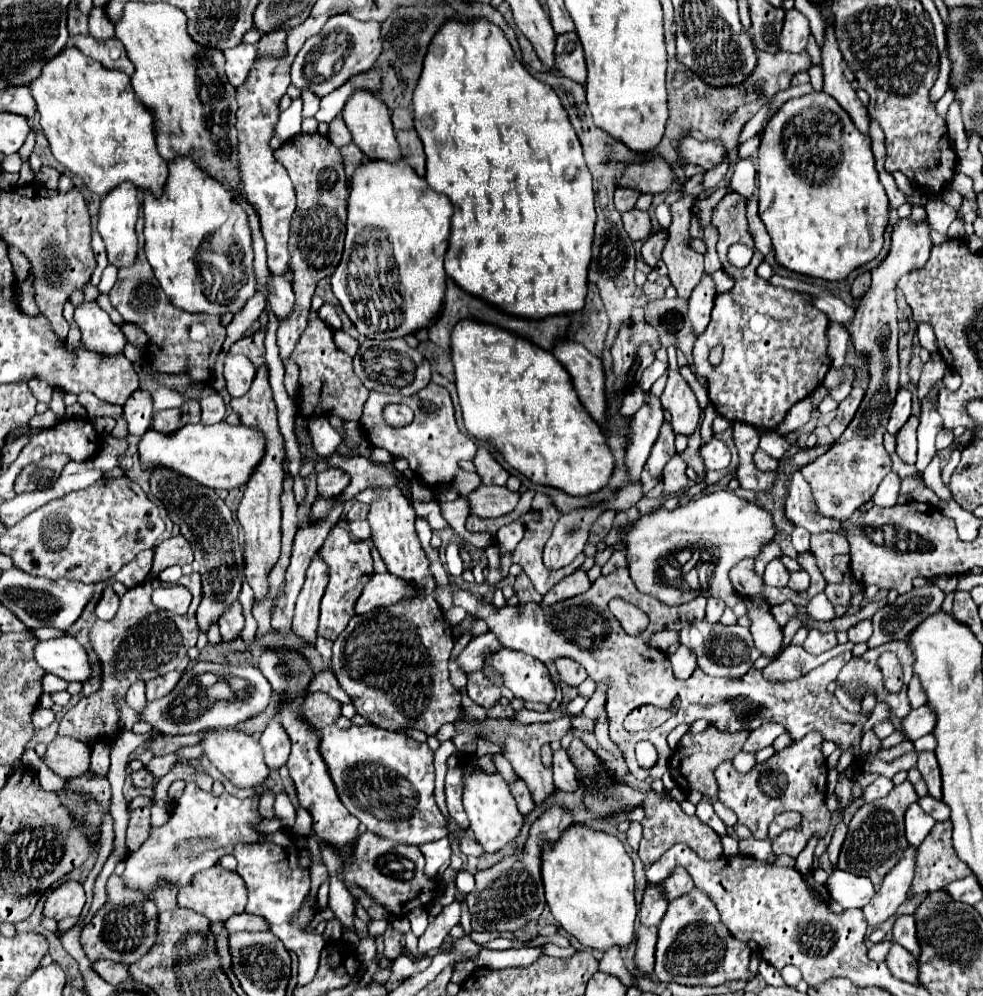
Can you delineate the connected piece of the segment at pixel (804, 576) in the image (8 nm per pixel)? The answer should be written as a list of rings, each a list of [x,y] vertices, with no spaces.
[[[805,570],[790,572],[788,587],[797,592],[802,592],[807,591],[809,585],[810,585],[810,577]]]

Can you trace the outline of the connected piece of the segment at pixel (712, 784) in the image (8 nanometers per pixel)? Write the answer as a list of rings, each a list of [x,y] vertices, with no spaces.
[[[707,727],[703,733],[697,735],[683,735],[683,739],[679,741],[679,751],[675,751],[669,771],[673,775],[673,779],[677,781],[677,785],[683,791],[699,791],[703,797],[715,801],[719,787],[717,787],[717,779],[715,779],[715,769],[723,763],[723,761],[731,761],[739,751],[741,751],[741,743],[745,743],[749,733],[745,731],[737,731],[737,733],[723,733],[717,731],[715,727]]]

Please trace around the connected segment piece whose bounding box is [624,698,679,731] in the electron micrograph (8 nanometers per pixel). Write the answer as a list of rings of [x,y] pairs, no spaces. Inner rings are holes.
[[[675,699],[671,709],[660,709],[653,705],[643,705],[631,711],[624,721],[624,728],[627,731],[643,731],[643,729],[653,729],[657,725],[664,723],[673,710],[679,706],[679,699]]]

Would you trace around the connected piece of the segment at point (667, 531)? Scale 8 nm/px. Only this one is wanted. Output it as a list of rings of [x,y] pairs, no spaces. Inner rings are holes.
[[[719,489],[715,493],[703,495],[687,505],[679,505],[675,511],[667,511],[665,507],[641,515],[633,527],[629,529],[629,533],[625,535],[625,547],[627,553],[631,557],[631,579],[635,581],[637,589],[641,593],[647,593],[659,601],[663,601],[665,605],[681,605],[691,601],[693,595],[715,595],[721,597],[725,601],[727,607],[733,607],[741,601],[739,593],[737,593],[729,583],[729,569],[739,563],[743,557],[755,557],[755,553],[759,551],[759,547],[763,543],[769,543],[775,535],[773,529],[773,521],[771,515],[757,507],[755,503],[749,503],[747,499],[741,499],[737,495],[733,495],[727,489]],[[691,547],[699,547],[711,553],[713,559],[713,575],[709,577],[709,585],[707,589],[697,591],[679,591],[675,587],[669,589],[667,581],[659,579],[659,563],[665,561],[669,555],[673,555],[675,551],[681,549],[691,549]]]

